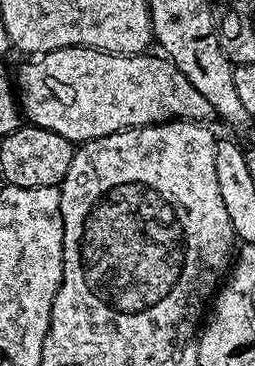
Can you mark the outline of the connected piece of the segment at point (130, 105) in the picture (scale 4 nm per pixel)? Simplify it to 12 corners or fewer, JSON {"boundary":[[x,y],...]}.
{"boundary":[[58,48],[17,72],[76,145],[216,113],[170,60]]}

